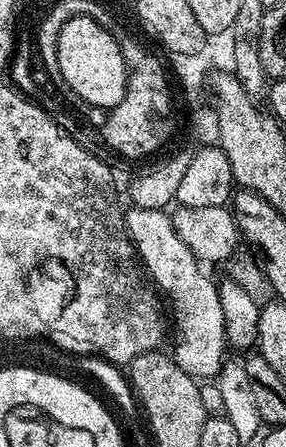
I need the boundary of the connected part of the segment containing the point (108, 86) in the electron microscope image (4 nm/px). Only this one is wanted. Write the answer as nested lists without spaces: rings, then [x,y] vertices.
[[[92,18],[89,21],[70,21],[62,29],[62,70],[65,81],[70,81],[68,90],[71,94],[95,105],[101,111],[109,111],[124,99],[126,90],[126,60],[118,41],[100,23]]]

